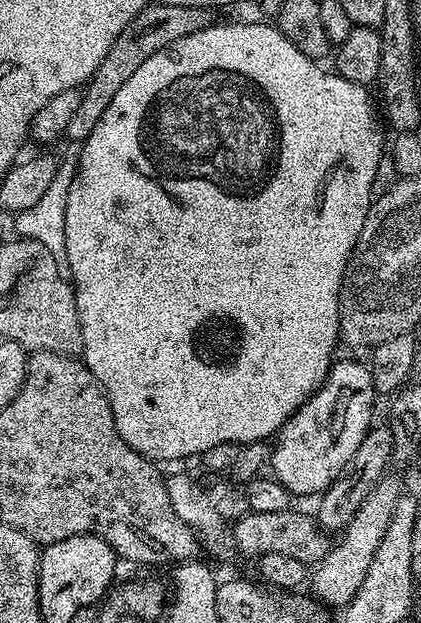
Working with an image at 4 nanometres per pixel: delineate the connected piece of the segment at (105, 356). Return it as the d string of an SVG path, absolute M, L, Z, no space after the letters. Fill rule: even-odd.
M269 22L262 23L222 23L200 29L200 33L188 33L188 37L180 37L180 41L171 43L170 46L152 53L120 90L116 97L112 97L112 105L104 109L104 117L96 124L96 129L87 139L81 140L82 152L78 155L78 163L74 167L72 177L72 189L68 189L68 201L64 209L64 245L68 249L68 265L72 276L72 286L76 297L76 309L80 317L80 329L82 330L82 353L86 368L96 377L96 381L106 390L106 396L110 402L110 408L116 421L116 429L124 437L124 441L130 444L132 449L141 451L151 461L158 459L190 459L201 457L212 445L221 443L236 443L245 445L269 440L277 436L278 430L284 426L298 412L298 407L304 405L310 396L326 382L326 374L330 372L335 362L334 346L339 346L338 334L338 294L342 292L342 278L346 272L346 266L350 255L354 252L354 246L358 240L360 229L364 229L364 221L370 212L370 204L375 198L374 178L376 177L376 165L384 157L384 143L382 147L382 127L380 115L374 112L374 103L365 86L361 83L353 83L344 77L340 77L333 70L325 71L322 65L309 59L288 37L279 33L277 26Z

